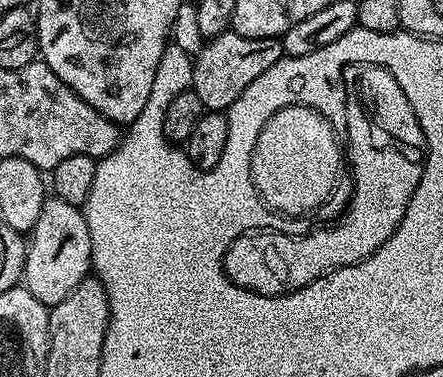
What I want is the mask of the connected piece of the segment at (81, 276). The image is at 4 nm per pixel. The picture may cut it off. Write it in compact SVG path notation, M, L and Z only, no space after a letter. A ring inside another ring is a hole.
M56 197L46 198L43 213L39 213L39 221L35 221L27 239L23 286L29 290L31 297L35 297L42 305L51 309L55 305L59 305L59 301L63 301L63 297L67 297L67 293L71 293L87 278L92 265L91 233L87 233L87 221L82 208Z

